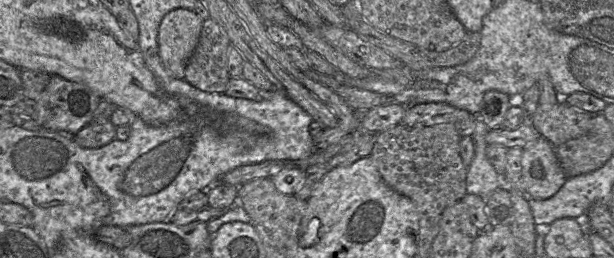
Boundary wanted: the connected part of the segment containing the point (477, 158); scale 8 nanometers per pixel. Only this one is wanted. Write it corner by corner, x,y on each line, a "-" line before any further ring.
477,120
471,133
474,145
474,157
467,169
466,193
486,198
503,185
503,176
499,175
486,156
486,135
490,129
481,120

